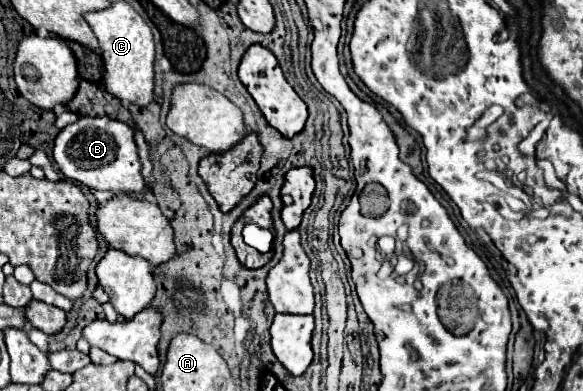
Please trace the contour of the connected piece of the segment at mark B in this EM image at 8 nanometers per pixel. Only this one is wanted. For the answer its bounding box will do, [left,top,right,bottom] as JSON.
[54,117,144,193]

